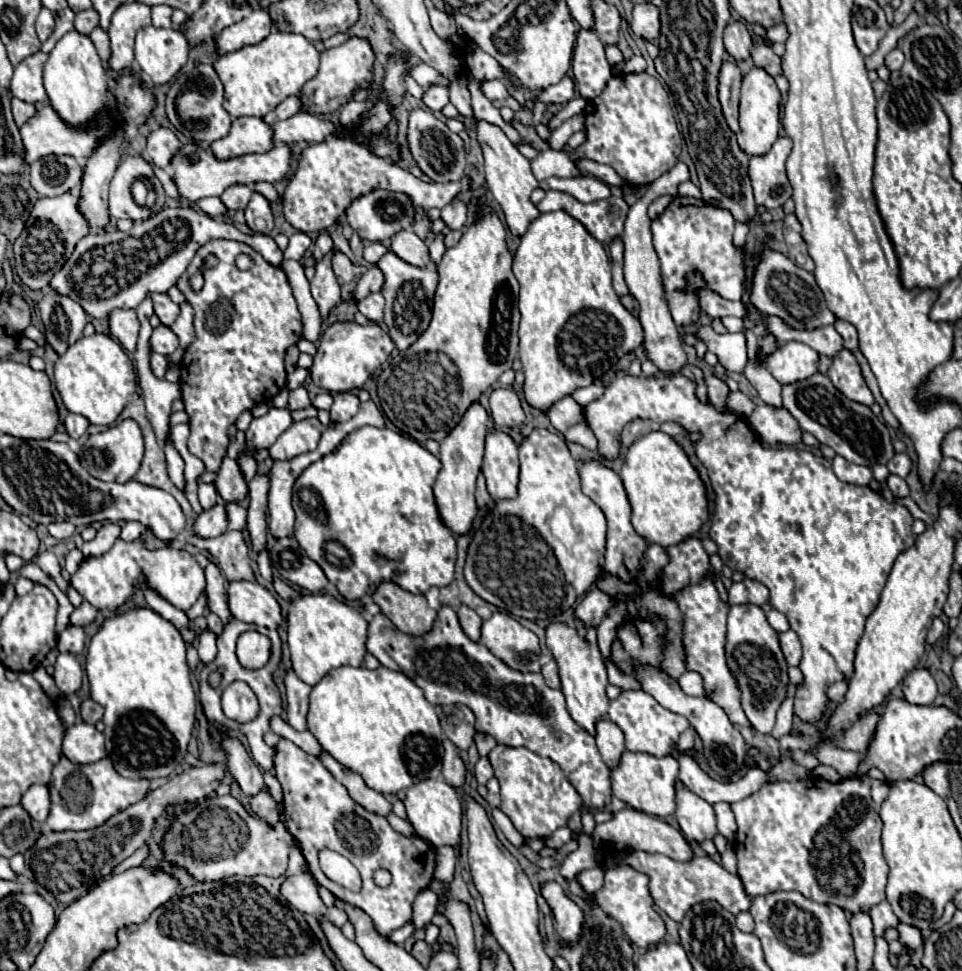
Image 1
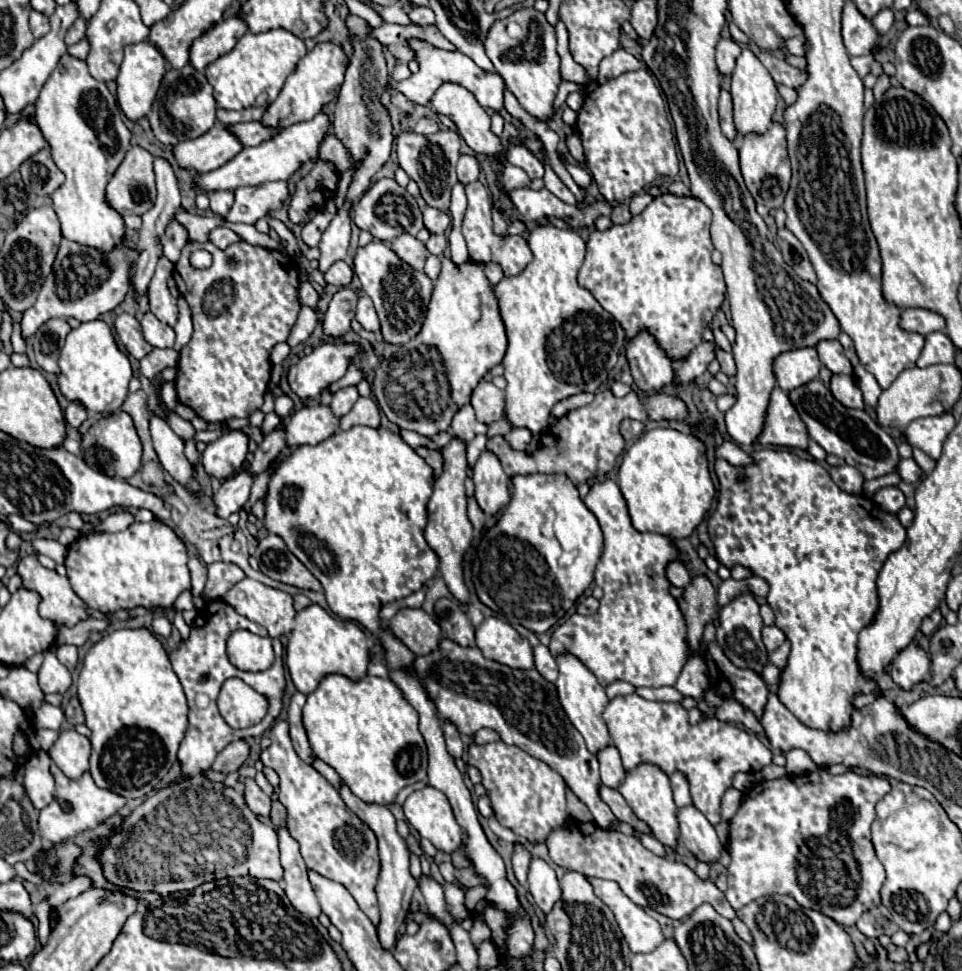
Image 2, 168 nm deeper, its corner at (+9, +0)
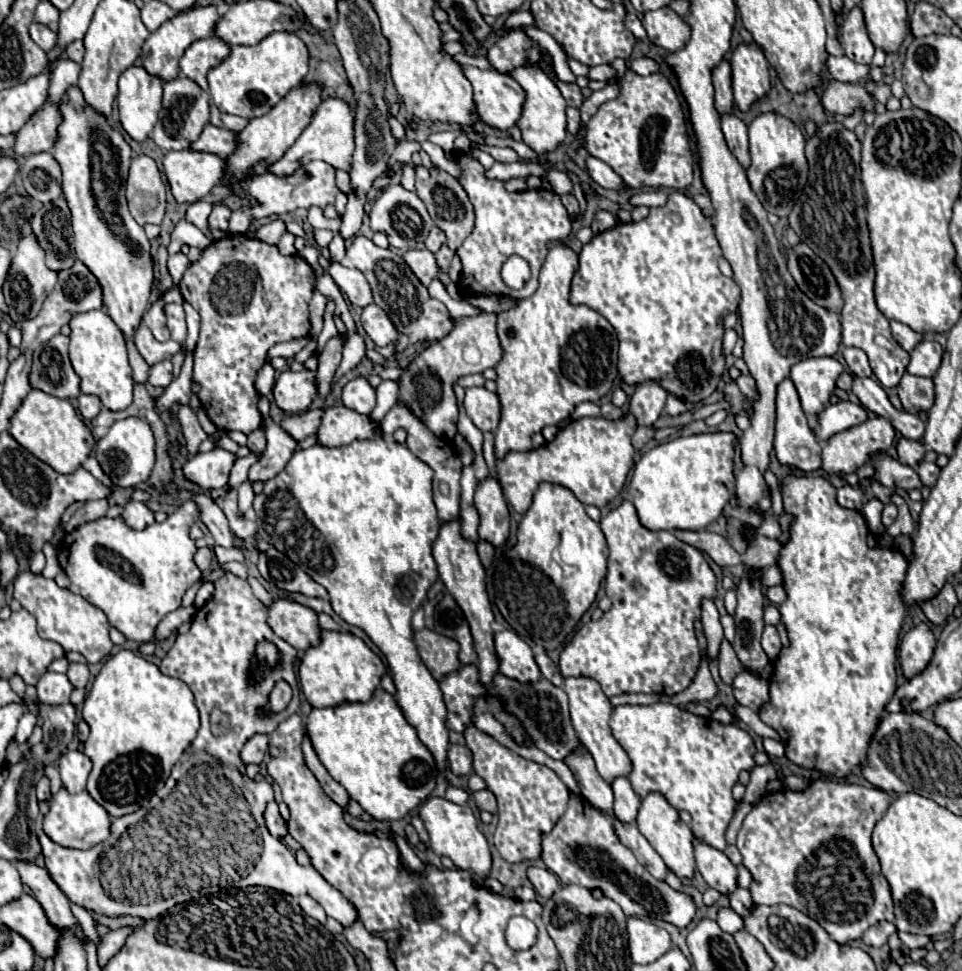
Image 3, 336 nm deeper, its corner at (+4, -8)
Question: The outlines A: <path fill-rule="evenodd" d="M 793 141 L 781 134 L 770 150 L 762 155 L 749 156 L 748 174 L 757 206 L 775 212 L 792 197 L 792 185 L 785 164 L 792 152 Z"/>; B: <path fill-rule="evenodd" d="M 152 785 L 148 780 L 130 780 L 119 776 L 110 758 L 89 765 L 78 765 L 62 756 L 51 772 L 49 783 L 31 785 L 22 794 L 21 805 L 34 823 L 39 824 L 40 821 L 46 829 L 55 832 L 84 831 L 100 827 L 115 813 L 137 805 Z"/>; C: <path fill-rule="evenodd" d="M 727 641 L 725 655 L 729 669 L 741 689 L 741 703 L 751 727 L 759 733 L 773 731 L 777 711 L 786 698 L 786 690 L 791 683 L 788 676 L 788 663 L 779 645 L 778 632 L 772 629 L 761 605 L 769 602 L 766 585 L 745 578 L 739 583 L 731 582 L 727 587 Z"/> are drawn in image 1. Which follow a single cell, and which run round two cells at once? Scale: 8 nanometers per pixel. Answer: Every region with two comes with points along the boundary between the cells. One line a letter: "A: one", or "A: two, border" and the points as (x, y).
A: one
B: two, border (48, 784), (50, 808), (44, 823)
C: two, border (729, 606), (740, 603), (753, 603), (759, 606)

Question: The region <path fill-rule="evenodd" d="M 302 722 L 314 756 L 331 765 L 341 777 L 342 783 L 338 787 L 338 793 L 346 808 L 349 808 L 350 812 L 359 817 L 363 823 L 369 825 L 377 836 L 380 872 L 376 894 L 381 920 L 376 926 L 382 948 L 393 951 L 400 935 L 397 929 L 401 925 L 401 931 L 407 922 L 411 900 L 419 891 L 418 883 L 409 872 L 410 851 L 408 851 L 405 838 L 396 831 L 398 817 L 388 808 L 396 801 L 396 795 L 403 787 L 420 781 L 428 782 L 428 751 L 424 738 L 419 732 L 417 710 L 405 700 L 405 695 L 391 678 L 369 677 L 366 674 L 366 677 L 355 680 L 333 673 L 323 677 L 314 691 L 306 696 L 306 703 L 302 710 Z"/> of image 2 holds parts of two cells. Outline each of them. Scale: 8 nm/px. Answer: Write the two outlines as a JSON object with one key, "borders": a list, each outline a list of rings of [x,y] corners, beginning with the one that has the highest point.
{"borders":[[[[337,673],[326,675],[326,677],[321,679],[314,691],[306,696],[306,703],[302,710],[302,722],[314,756],[331,765],[331,767],[337,771],[339,777],[341,777],[342,782],[345,782],[345,784],[349,786],[351,792],[366,803],[377,803],[379,805],[389,806],[396,801],[396,795],[398,795],[397,793],[399,793],[403,787],[419,783],[420,781],[428,782],[428,751],[424,738],[419,732],[419,716],[417,710],[409,704],[409,701],[405,700],[405,695],[403,695],[401,689],[397,687],[397,684],[393,682],[391,678],[369,677],[369,675],[366,674],[366,677],[355,680]]],[[[342,782],[338,787],[339,796],[345,803],[346,808],[354,813],[354,816],[359,817],[363,823],[369,825],[369,828],[375,832],[378,840],[378,853],[380,858],[380,872],[376,884],[377,900],[380,908],[381,920],[377,926],[379,942],[382,948],[394,950],[400,931],[407,922],[408,909],[412,898],[416,897],[419,886],[415,878],[411,876],[410,869],[410,851],[406,845],[404,837],[401,837],[396,831],[397,816],[392,813],[388,806],[379,805],[377,803],[366,803],[359,799],[357,795],[351,792],[349,786]]]]}

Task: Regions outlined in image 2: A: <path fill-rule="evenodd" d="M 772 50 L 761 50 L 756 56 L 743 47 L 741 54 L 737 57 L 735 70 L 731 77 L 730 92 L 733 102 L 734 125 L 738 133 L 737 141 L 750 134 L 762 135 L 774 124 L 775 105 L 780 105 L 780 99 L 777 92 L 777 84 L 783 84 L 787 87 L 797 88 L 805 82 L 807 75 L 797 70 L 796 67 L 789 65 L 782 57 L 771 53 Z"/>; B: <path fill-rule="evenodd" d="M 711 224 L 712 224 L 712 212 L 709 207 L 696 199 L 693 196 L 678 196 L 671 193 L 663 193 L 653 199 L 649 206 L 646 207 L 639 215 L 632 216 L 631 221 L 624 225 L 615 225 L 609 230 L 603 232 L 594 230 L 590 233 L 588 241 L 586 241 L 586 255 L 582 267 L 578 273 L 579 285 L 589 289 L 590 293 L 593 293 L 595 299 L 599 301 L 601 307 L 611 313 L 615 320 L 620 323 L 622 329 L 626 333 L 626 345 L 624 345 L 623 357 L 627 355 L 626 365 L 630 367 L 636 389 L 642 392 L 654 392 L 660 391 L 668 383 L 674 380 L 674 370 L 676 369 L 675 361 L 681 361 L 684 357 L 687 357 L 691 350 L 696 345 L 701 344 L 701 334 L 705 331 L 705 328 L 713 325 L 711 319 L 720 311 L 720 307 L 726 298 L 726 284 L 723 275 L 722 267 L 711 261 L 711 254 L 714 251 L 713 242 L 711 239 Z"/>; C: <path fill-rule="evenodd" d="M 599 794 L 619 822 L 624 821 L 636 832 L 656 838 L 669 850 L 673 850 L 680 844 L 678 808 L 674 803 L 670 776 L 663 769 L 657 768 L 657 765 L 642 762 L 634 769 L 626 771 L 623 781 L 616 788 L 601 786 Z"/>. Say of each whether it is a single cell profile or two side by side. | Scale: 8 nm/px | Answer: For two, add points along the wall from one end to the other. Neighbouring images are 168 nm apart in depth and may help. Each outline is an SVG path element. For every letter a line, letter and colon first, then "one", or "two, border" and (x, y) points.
A: two, border (756, 56), (767, 70), (776, 84)
B: two, border (626, 340), (634, 336), (642, 328), (646, 328), (674, 361)
C: two, border (616, 787), (616, 790), (626, 804), (649, 826), (654, 837)

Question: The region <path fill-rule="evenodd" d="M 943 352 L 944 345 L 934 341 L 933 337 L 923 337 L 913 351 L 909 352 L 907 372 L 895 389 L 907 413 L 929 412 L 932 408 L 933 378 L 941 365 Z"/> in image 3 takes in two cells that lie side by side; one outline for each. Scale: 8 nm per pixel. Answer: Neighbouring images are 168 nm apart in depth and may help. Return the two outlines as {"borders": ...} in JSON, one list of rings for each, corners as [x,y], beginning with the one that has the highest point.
{"borders":[[[[923,337],[913,351],[909,352],[907,373],[917,377],[934,378],[941,365],[943,352],[944,345],[934,341],[933,337]]],[[[906,372],[896,386],[895,393],[907,413],[929,412],[934,404],[933,378],[917,377]]]]}

